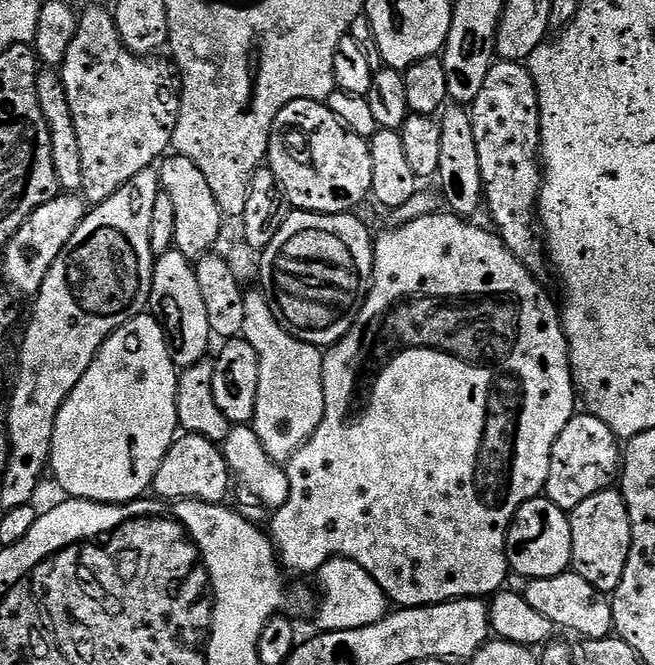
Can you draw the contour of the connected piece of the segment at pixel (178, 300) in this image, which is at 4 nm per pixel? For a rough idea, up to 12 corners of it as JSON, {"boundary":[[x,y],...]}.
{"boundary":[[193,261],[153,263],[148,308],[177,369],[214,343]]}

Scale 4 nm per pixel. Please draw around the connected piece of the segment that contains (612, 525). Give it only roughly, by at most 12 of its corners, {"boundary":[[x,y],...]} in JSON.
{"boundary":[[615,487],[568,517],[572,567],[618,590],[630,554],[630,514]]}

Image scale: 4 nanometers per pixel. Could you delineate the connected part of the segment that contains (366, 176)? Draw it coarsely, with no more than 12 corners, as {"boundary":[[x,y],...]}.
{"boundary":[[318,100],[274,118],[267,167],[301,212],[370,196],[369,141]]}

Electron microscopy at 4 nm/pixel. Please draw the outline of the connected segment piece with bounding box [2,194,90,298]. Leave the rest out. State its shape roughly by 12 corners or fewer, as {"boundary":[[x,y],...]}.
{"boundary":[[83,195],[38,206],[2,250],[13,293],[35,297],[90,211]]}

